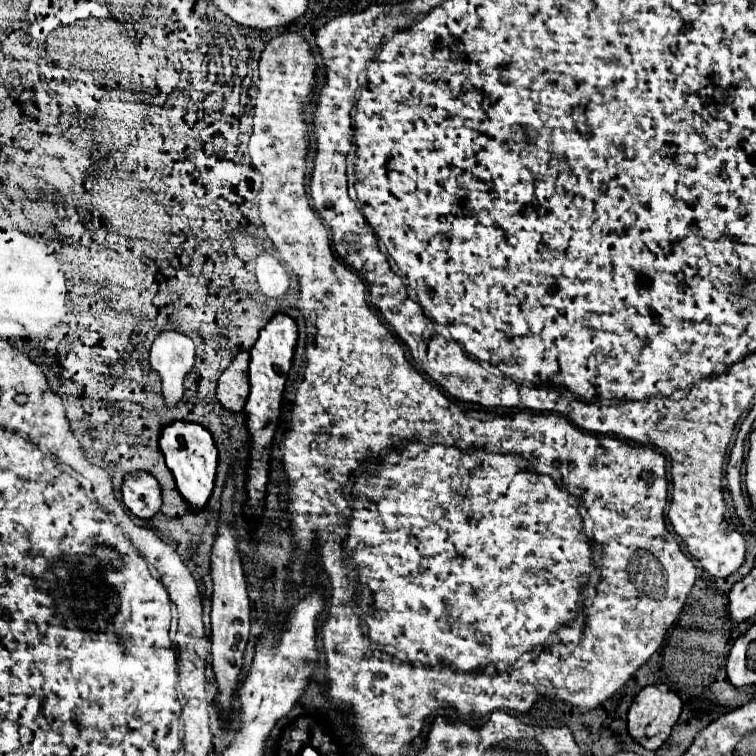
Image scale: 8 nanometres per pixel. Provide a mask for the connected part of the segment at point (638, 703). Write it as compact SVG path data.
M666 684L646 686L628 710L628 732L646 750L658 750L668 740L680 712L682 700Z

